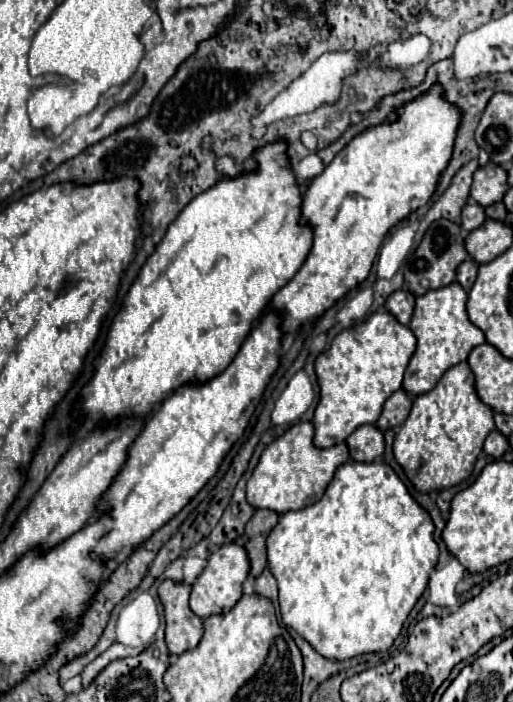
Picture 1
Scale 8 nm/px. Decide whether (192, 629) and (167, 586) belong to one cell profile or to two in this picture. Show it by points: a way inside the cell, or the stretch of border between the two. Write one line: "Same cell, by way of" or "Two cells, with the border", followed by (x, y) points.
Same cell, by way of (172, 613)

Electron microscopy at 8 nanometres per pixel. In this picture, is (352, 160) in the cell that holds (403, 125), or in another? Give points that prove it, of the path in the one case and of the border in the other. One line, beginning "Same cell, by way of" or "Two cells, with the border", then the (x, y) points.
Same cell, by way of (380, 145)

